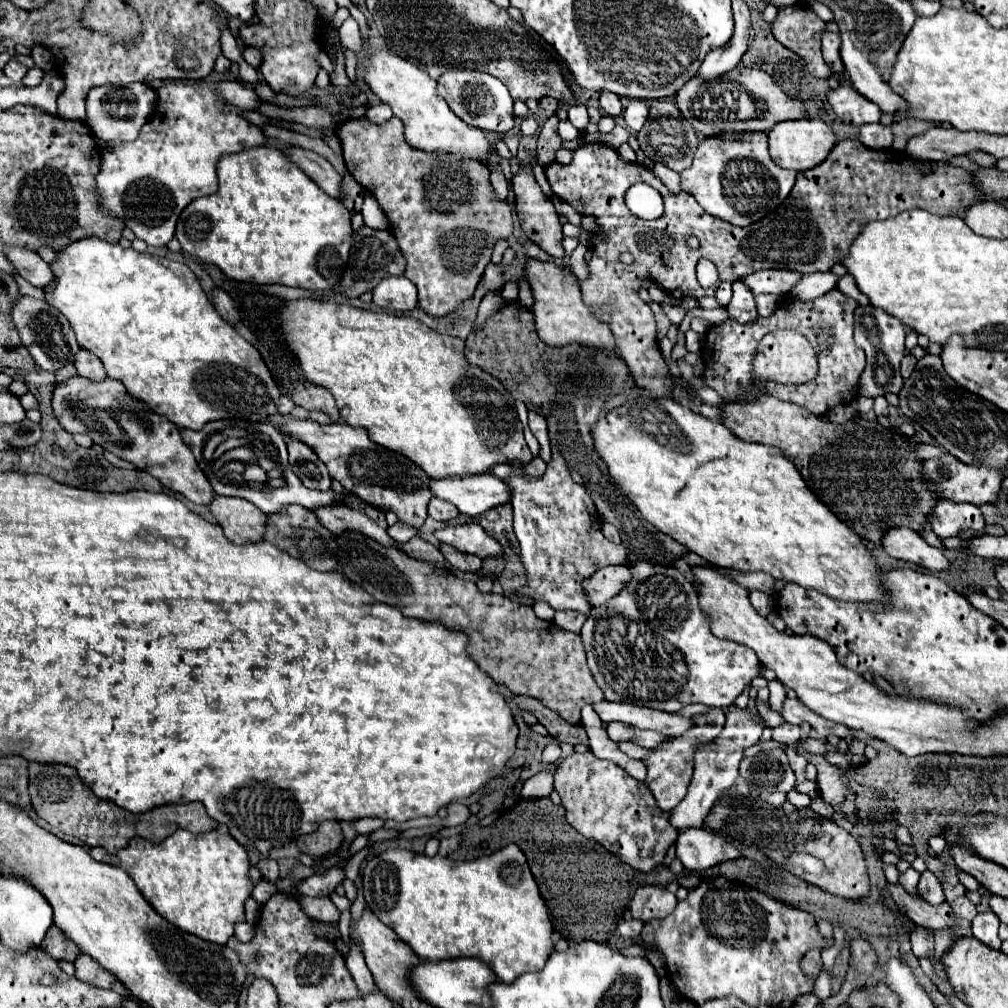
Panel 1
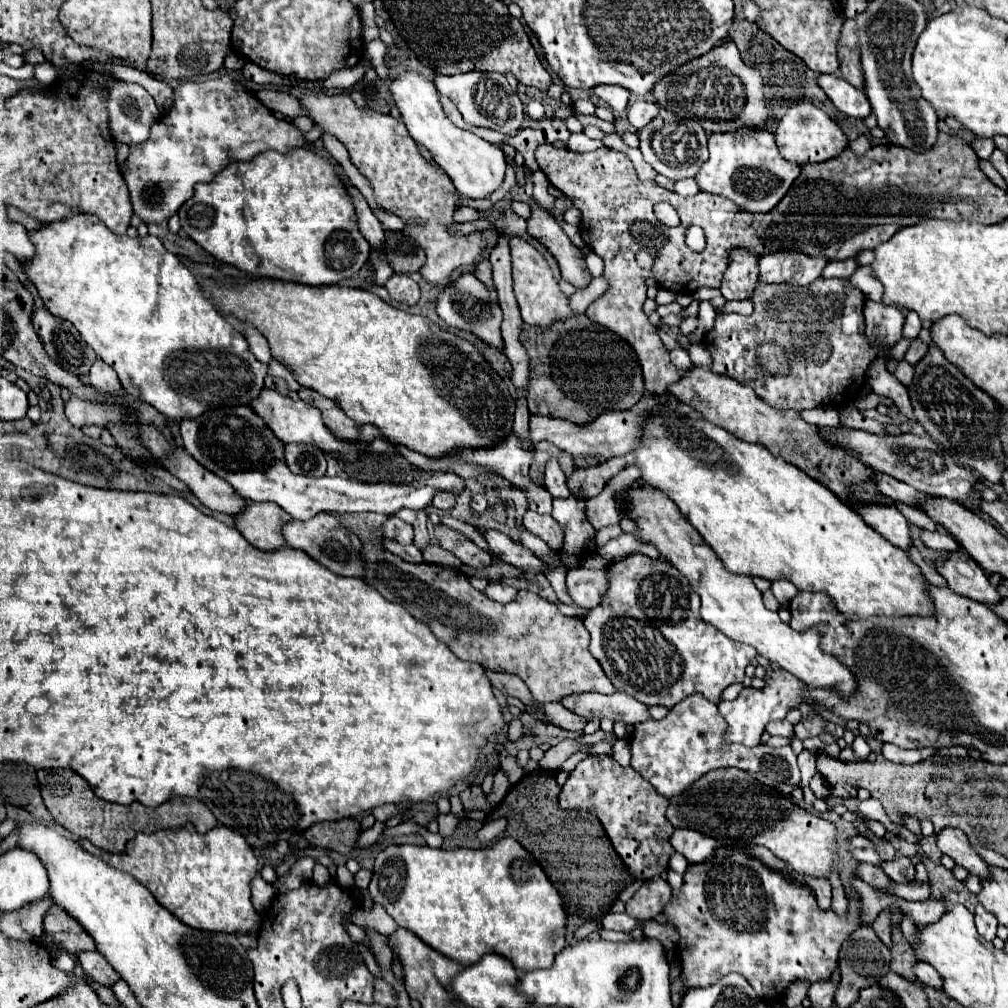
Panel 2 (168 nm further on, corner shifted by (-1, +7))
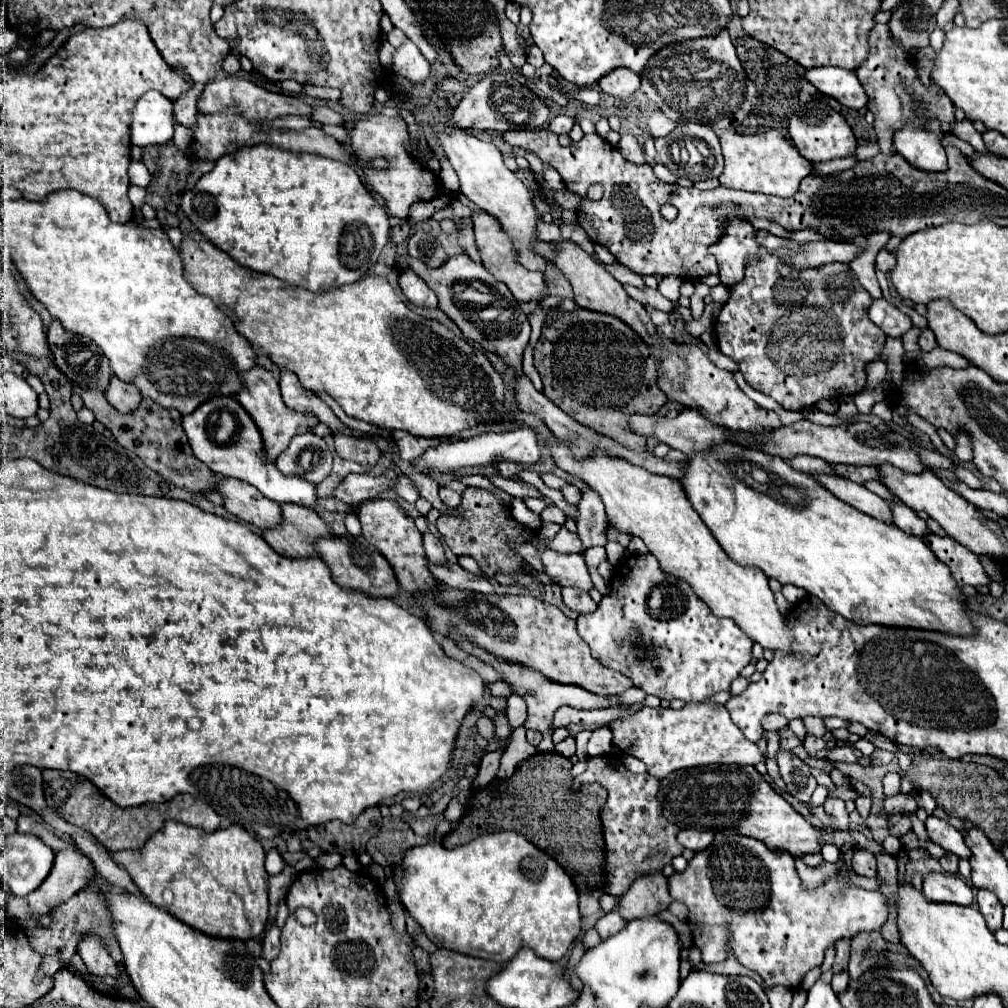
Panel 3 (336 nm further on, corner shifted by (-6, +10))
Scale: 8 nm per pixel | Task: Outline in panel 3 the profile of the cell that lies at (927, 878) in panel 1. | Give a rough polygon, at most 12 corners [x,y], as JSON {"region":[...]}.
{"region":[[717,833],[669,891],[703,963],[797,989],[879,891],[807,891],[791,853]]}

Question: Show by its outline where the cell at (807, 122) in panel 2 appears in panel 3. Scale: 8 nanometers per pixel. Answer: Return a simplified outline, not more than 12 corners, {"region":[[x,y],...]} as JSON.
{"region":[[831,105],[799,107],[787,129],[811,163],[849,157],[853,129]]}

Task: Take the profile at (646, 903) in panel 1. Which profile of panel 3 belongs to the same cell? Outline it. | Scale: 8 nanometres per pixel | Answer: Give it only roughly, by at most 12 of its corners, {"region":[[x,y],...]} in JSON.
{"region":[[663,873],[643,875],[619,899],[619,915],[657,915],[675,899]]}

